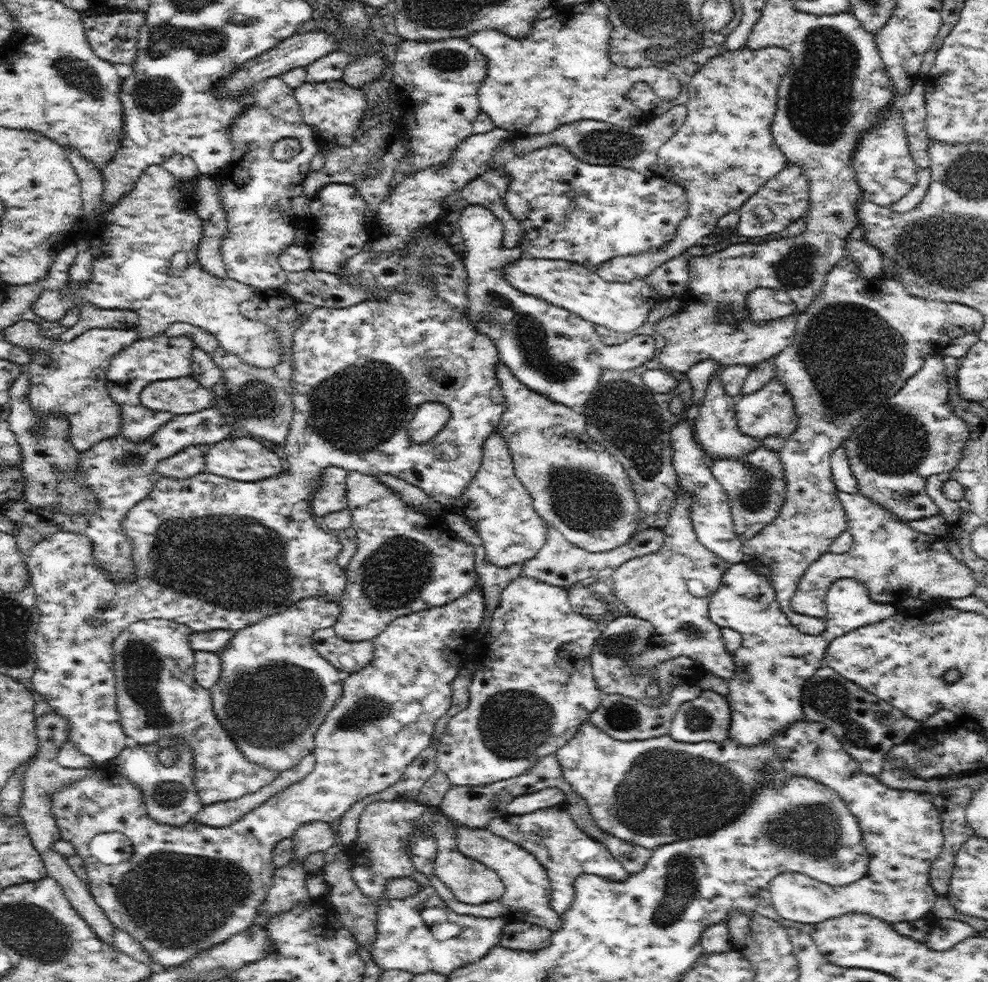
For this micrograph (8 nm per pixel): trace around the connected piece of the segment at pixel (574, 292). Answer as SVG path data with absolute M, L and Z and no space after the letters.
M519 258L503 268L503 278L521 292L547 300L549 304L561 306L583 320L589 320L593 326L605 326L613 332L627 334L643 326L653 306L661 304L661 296L647 278L635 278L631 282L607 282L597 272L589 270L583 264L569 260L537 260L537 258Z

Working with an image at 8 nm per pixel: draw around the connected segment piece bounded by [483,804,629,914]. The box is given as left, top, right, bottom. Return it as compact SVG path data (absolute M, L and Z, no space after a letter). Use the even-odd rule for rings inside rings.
M555 804L555 806L551 806L551 808L541 808L541 810L535 810L535 812L529 812L529 814L519 814L519 816L511 816L511 814L501 814L501 816L497 816L497 818L493 818L491 822L489 822L489 826L487 828L483 828L483 830L489 830L489 832L493 832L495 836L503 836L505 840L509 840L509 842L513 842L513 844L517 844L519 848L523 848L525 852L529 852L531 856L535 856L537 858L537 862L543 866L543 870L545 870L545 874L547 874L547 878L549 878L549 882L551 882L551 908L557 912L557 914L563 914L563 912L567 912L569 908L571 908L571 902L575 900L575 878L577 876L583 876L583 874L595 874L595 876L601 876L601 878L607 878L607 880L615 880L615 882L621 882L621 880L627 880L629 878L629 872L623 868L623 864L617 860L617 858L613 858L611 854L609 854L609 850L603 846L603 842L599 842L599 840L595 840L595 838L591 838L591 836L587 836L581 828L577 828L577 824L575 824L575 820L571 818L571 814L567 812L567 806L565 804ZM531 836L537 836L537 842L533 842L531 840Z

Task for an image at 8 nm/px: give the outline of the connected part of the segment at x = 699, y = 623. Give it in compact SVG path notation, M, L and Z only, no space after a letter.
M679 488L679 496L669 514L669 522L663 526L663 546L647 556L633 558L615 568L609 578L609 588L613 588L613 596L617 606L627 608L629 616L649 620L653 624L655 636L647 642L647 648L631 658L629 670L633 674L647 672L655 664L665 662L669 658L687 656L695 660L705 672L713 672L723 680L731 680L735 674L735 662L729 652L723 648L721 628L709 620L709 598L719 588L723 574L729 568L729 562L715 556L715 552L707 550L693 532L693 524L689 518L691 492Z

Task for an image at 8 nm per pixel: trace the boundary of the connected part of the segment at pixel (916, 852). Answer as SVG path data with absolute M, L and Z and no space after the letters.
M587 720L579 726L579 732L575 732L575 736L555 752L555 758L561 766L563 778L569 782L573 792L577 792L587 802L593 822L603 832L621 838L621 842L627 840L647 850L655 850L663 844L673 844L679 840L713 834L715 830L719 830L719 826L731 824L731 820L735 820L749 806L759 788L781 788L781 784L791 776L817 780L825 784L825 788L837 792L837 796L841 796L841 800L849 806L849 812L857 818L863 846L869 854L869 870L865 878L859 878L857 882L843 888L831 890L829 884L805 882L805 892L769 892L773 910L781 918L793 922L793 926L815 926L825 920L839 918L847 912L875 916L887 924L913 922L925 916L937 898L937 892L929 884L929 870L931 862L939 856L943 848L943 832L941 816L935 810L931 796L911 790L889 788L877 776L865 774L859 762L843 750L841 742L821 722L799 720L789 728L775 732L775 736L757 746L741 746L733 738L725 738L723 742L703 740L695 744L681 744L669 734L651 740L625 742L611 738Z

